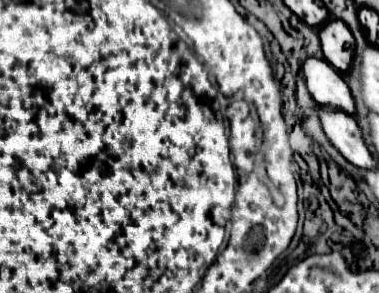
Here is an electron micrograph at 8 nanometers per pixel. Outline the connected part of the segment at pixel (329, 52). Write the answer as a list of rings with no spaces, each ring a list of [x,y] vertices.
[[[341,19],[327,21],[327,27],[319,29],[319,39],[323,47],[325,59],[341,73],[345,73],[353,59],[355,39],[349,31],[349,27]]]

